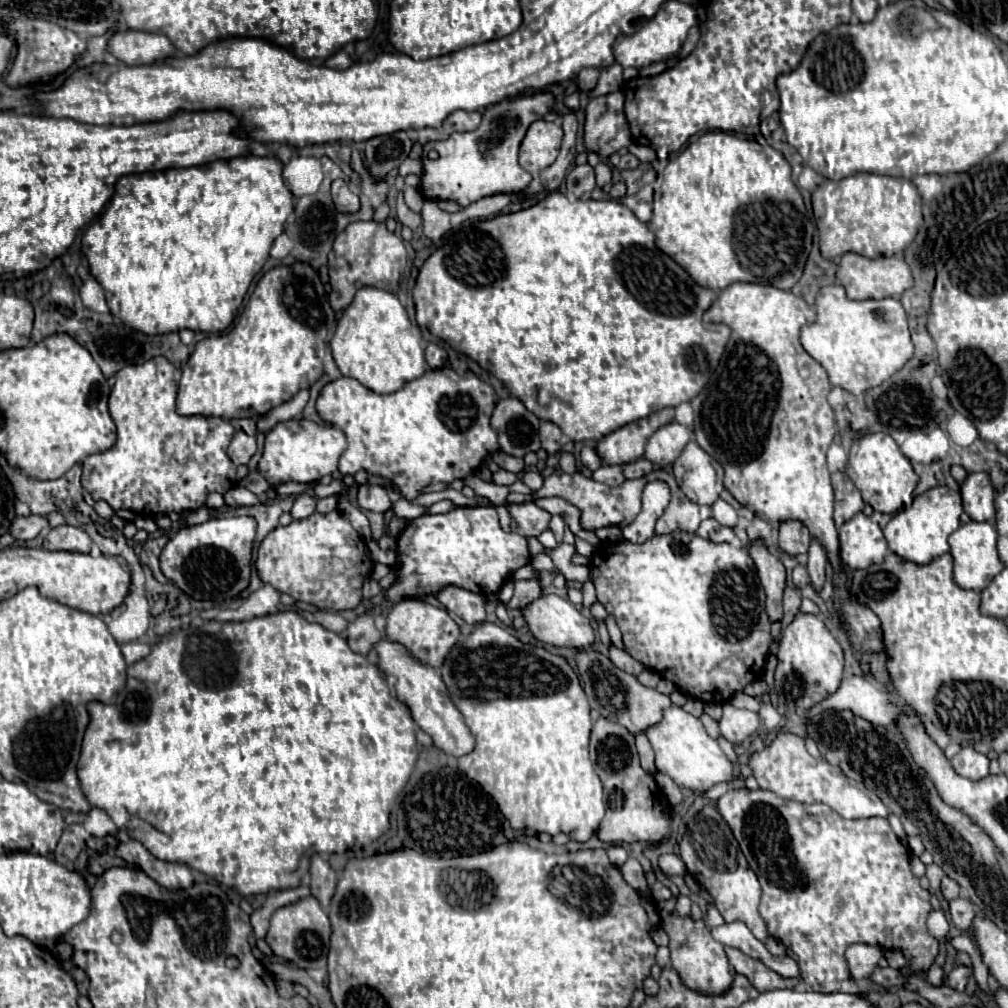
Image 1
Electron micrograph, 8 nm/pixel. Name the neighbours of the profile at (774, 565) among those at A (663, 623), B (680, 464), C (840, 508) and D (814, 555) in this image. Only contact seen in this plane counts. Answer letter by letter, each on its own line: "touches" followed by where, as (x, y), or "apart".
A: touches (760, 583)
B: apart
C: apart
D: apart

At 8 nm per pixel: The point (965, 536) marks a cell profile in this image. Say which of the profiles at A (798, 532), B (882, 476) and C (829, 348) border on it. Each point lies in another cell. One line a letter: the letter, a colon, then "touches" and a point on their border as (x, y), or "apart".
A: apart
B: apart
C: apart

